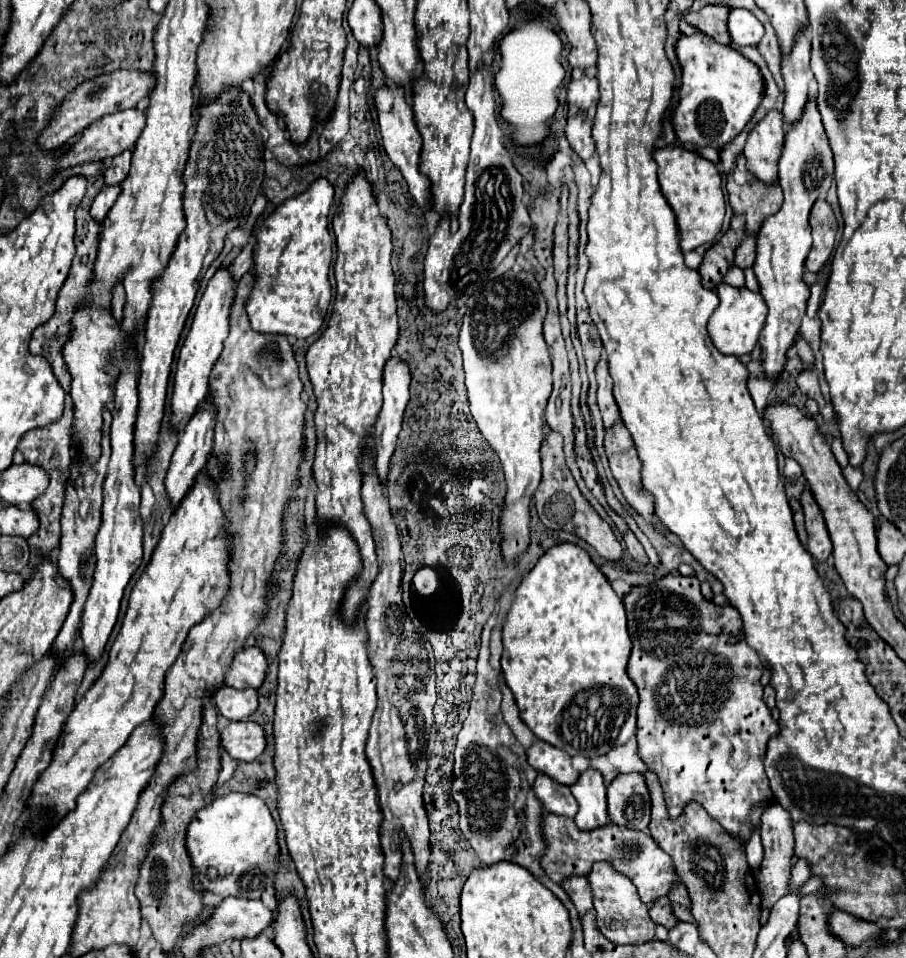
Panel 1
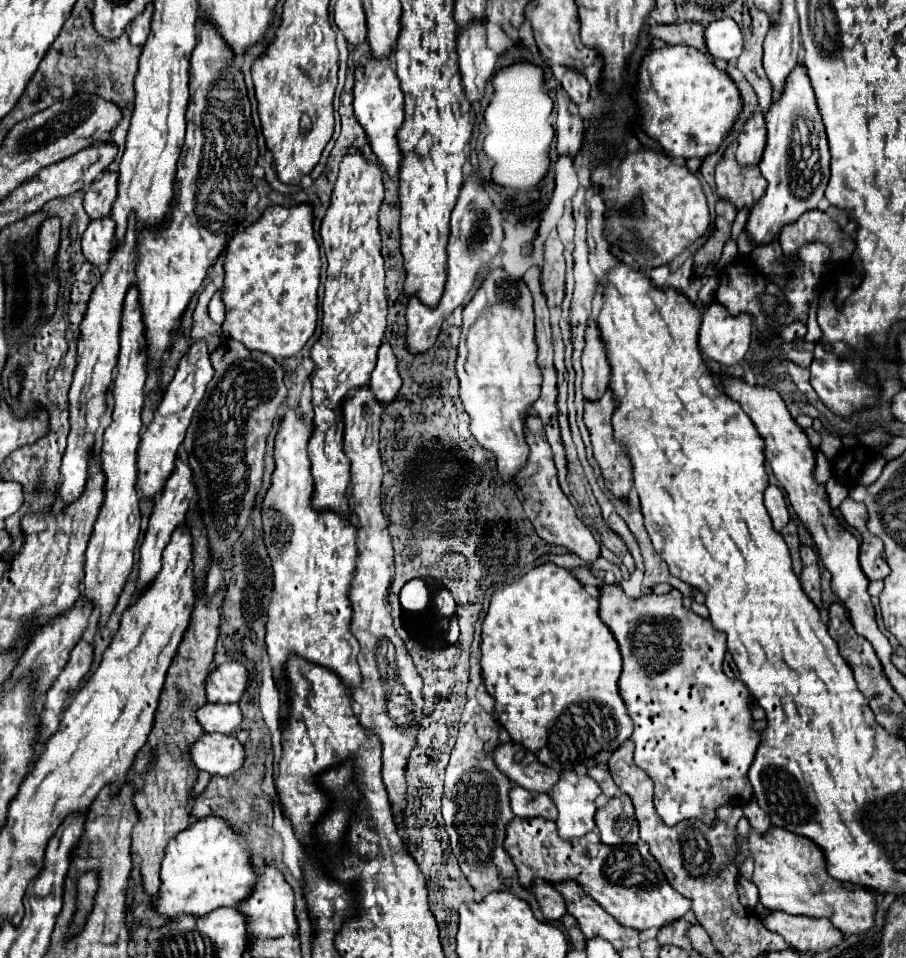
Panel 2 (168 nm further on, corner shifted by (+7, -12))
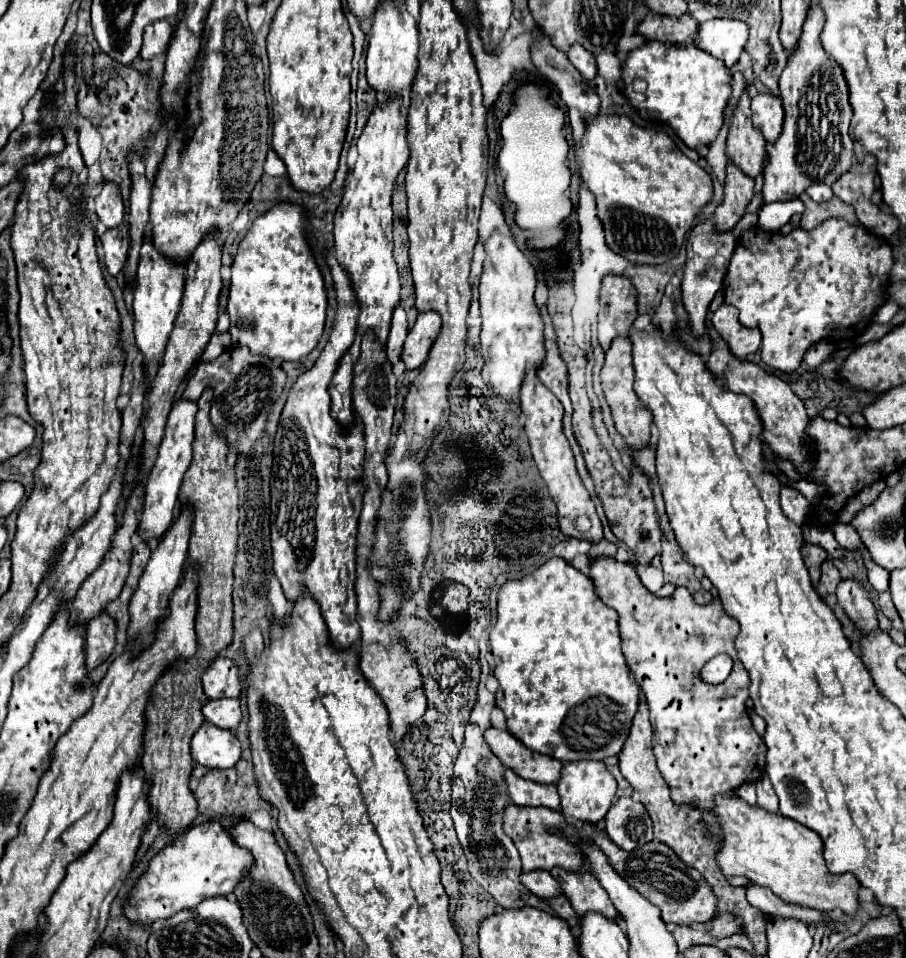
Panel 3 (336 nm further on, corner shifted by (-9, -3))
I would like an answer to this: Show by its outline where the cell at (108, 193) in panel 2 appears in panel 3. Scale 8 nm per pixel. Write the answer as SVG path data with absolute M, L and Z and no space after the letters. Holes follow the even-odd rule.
M106 182L102 186L102 192L94 198L94 210L100 218L100 222L106 228L116 228L116 224L124 218L124 198L120 194L118 184Z

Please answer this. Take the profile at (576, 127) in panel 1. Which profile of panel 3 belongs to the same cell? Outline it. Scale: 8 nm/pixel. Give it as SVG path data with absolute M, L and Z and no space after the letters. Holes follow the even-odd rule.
M540 40L540 42L532 48L532 62L534 62L534 66L558 88L558 92L560 92L562 100L566 102L566 106L574 106L574 108L578 110L578 114L580 114L580 118L582 118L584 122L592 122L592 120L598 116L598 112L600 112L600 98L598 98L598 94L592 90L590 84L584 82L584 78L582 78L580 72L570 64L570 60L566 58L566 54L560 52L558 48L554 48L554 46L550 44L550 40Z

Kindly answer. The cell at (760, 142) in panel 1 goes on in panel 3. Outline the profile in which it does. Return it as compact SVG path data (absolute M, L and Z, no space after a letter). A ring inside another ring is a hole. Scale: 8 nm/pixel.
M756 94L752 98L752 122L764 134L766 142L776 142L782 132L784 110L778 96Z

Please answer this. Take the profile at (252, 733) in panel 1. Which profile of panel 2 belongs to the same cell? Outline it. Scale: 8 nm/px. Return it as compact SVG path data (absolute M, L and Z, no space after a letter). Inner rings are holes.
M202 733L202 737L190 745L190 759L192 759L196 769L206 771L210 775L232 775L244 763L244 747L230 735Z

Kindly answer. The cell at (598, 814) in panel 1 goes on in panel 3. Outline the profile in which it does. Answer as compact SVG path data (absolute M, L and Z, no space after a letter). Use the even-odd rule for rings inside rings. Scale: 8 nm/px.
M568 762L562 768L562 778L558 782L558 794L562 798L562 814L568 820L580 820L580 822L600 822L608 808L612 806L616 798L616 778L606 770L604 762Z

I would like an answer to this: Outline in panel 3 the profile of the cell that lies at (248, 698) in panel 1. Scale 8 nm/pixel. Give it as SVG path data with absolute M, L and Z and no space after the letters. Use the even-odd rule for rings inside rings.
M218 698L218 700L208 700L202 708L202 714L208 722L226 728L226 730L236 730L240 720L242 720L242 710L240 710L240 700L238 698Z

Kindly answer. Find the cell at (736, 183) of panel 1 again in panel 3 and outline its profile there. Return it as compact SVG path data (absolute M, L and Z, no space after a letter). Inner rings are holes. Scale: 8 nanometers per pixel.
M744 94L740 104L732 116L732 126L728 134L728 158L736 164L744 174L756 178L764 172L768 152L764 136L752 126L750 120L750 96Z

